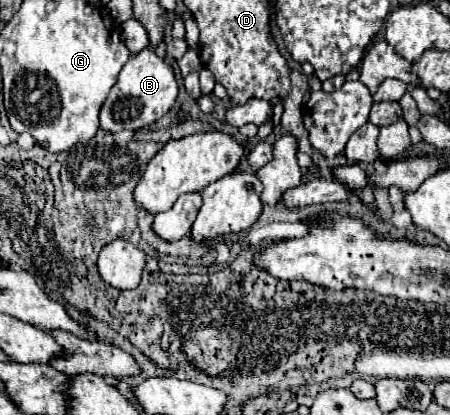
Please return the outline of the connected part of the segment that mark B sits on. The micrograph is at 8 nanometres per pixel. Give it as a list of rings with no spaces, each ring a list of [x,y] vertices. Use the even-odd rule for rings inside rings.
[[[144,48],[142,52],[130,56],[130,60],[122,66],[118,82],[100,110],[100,128],[108,132],[122,132],[148,126],[162,118],[174,106],[176,98],[178,82],[174,68],[164,58],[158,58],[152,48]]]

